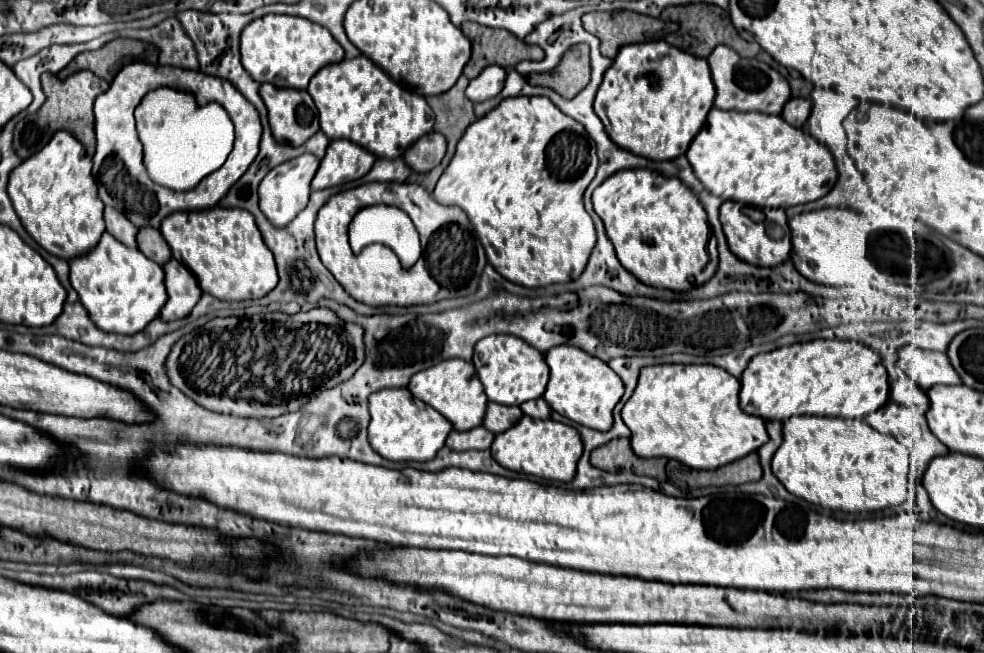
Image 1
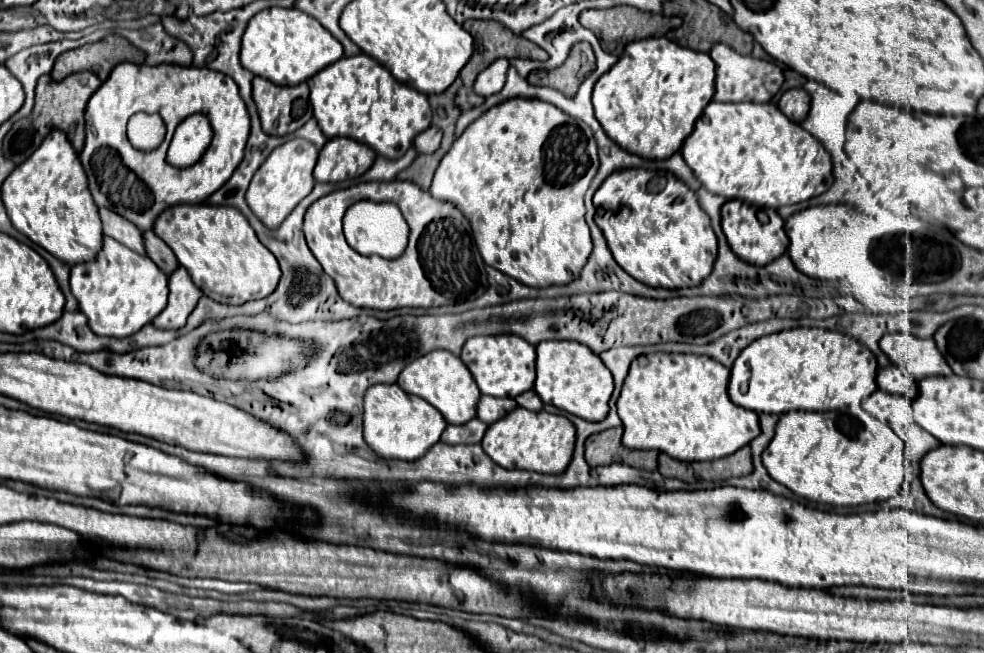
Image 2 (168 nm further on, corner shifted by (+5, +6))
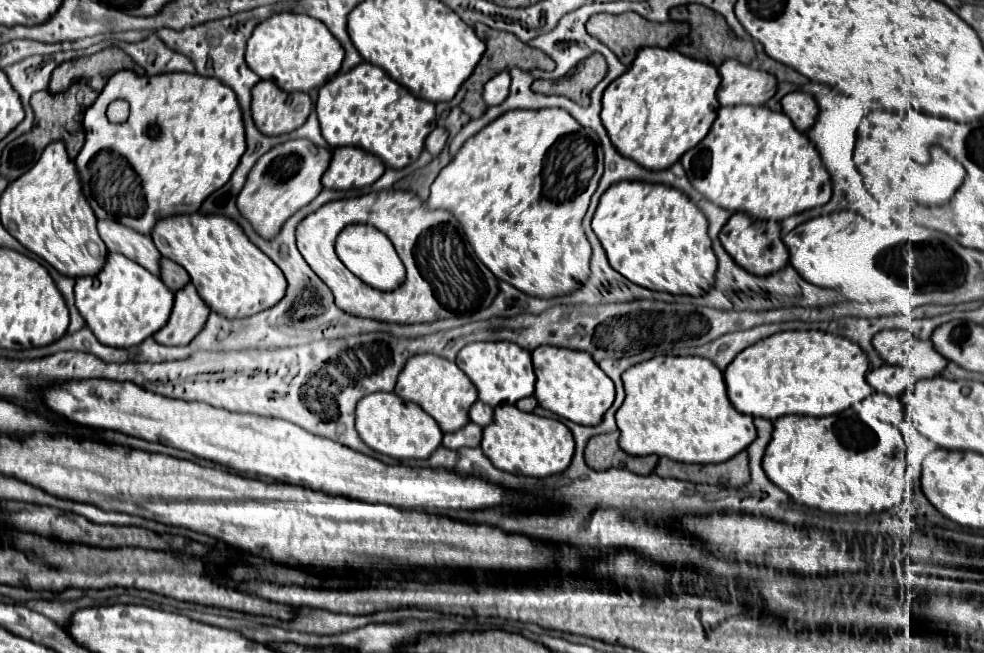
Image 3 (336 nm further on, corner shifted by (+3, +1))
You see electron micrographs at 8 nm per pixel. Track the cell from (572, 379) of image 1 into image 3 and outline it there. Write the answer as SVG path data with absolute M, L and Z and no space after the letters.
M540 346L532 352L532 362L536 370L534 396L542 408L584 426L596 426L602 422L606 410L614 402L614 382L588 352Z

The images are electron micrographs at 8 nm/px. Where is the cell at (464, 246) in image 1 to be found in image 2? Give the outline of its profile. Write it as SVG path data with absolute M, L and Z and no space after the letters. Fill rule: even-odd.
M410 181L360 183L348 189L328 193L314 201L304 217L304 235L310 251L322 269L334 279L340 297L354 307L368 309L400 309L400 307L440 307L454 301L476 299L486 291L486 265L476 249L468 219L452 205L434 199ZM356 201L388 201L396 203L410 227L408 245L402 257L382 259L378 255L364 257L356 253L344 239L342 217Z

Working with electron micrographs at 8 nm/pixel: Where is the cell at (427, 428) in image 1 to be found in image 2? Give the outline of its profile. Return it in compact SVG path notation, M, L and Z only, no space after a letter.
M372 385L364 395L364 435L370 449L380 457L414 461L426 453L442 435L446 421L428 401L394 385Z

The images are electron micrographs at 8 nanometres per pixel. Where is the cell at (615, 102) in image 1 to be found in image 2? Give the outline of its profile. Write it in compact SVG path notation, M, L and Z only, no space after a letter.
M666 37L640 39L630 43L620 61L598 79L592 93L594 113L600 125L604 127L606 135L616 141L622 149L644 159L668 159L682 147L684 139L692 133L696 119L712 101L714 77L716 65L708 53L680 47Z

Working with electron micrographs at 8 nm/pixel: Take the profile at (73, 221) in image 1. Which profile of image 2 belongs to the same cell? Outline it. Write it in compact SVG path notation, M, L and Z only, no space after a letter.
M52 131L38 151L6 177L2 201L12 225L62 263L86 263L98 255L104 239L98 207L88 191L82 163L62 131Z

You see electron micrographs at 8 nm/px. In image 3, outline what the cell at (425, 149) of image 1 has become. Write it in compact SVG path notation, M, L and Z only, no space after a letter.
M434 128L434 130L428 134L428 138L426 138L426 150L428 150L432 156L440 154L440 150L442 150L444 144L446 144L446 140L448 140L448 132L446 132L444 128Z

